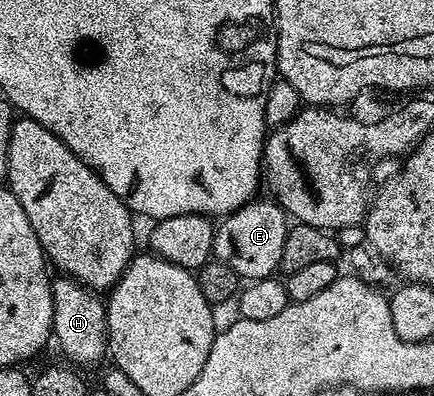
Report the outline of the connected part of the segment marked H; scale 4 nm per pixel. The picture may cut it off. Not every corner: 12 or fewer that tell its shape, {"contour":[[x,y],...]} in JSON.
{"contour":[[65,275],[50,282],[53,340],[75,366],[108,353],[106,301]]}

